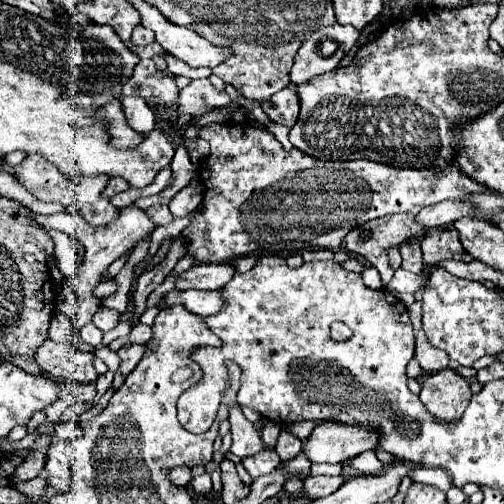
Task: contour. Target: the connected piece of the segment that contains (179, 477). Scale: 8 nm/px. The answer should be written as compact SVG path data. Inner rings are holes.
M173 467L173 469L169 471L169 479L173 481L173 485L179 485L179 487L189 485L189 481L191 481L189 467Z

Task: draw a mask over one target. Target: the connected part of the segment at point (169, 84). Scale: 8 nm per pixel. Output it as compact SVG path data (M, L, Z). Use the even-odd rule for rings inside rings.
M141 59L133 71L133 75L125 81L123 97L131 95L131 97L161 97L167 103L175 103L179 97L179 89L175 85L173 79L169 79L167 75L163 75L155 63L151 59Z

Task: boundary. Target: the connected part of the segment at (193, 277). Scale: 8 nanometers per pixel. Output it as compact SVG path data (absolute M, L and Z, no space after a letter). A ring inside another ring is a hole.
M201 263L179 275L177 289L223 289L235 273L231 263Z

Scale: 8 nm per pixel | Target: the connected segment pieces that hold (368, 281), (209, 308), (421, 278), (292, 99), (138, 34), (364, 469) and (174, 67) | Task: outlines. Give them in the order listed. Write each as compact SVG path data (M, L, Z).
M365 267L365 271L361 273L363 281L367 287L371 289L381 289L381 279L379 279L379 273L373 269L373 267Z
M169 291L159 307L169 305L185 305L189 311L209 317L213 313L219 313L225 307L225 297L221 297L221 291Z
M397 269L391 283L387 285L387 291L399 291L399 293L417 293L419 289L423 289L427 285L427 277L425 271L421 273L411 273L405 269Z
M287 85L285 89L281 89L273 97L269 97L269 101L263 103L262 107L271 121L293 127L299 117L299 101L297 101L295 87Z
M137 25L137 29L133 31L133 37L131 37L131 43L135 45L147 45L147 43L153 43L155 41L155 33L145 29L143 25Z
M365 451L361 455L357 455L355 459L349 461L349 465L357 467L361 475L379 475L385 469L385 463L381 463L375 455L375 451Z
M165 53L163 57L165 57L165 61L167 61L167 69L169 69L171 73L175 73L175 75L185 75L185 77L191 77L191 67L187 67L187 65L185 65L181 59L177 59L177 57L169 55L169 53Z

